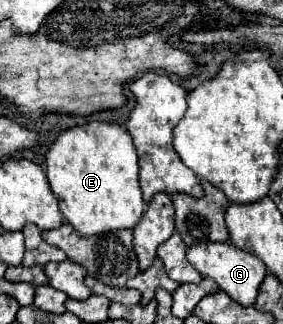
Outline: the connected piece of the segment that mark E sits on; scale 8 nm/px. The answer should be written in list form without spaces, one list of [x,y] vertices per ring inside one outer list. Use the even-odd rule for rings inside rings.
[[[91,121],[63,131],[45,157],[47,179],[59,201],[59,211],[79,235],[133,229],[143,217],[143,197],[137,183],[137,153],[125,127]]]

